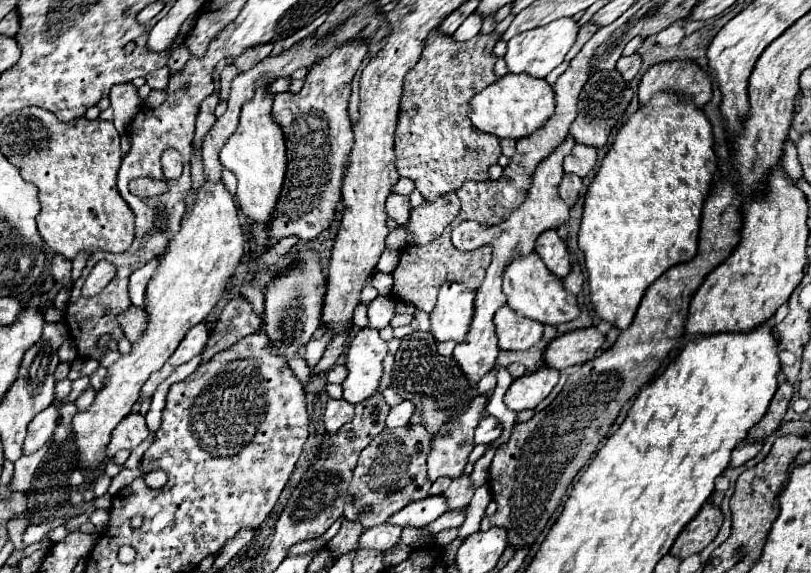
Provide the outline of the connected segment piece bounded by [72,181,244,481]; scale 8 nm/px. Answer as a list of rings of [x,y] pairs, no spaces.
[[[204,181],[194,195],[194,203],[184,215],[178,235],[170,241],[168,251],[160,257],[158,269],[148,283],[144,307],[148,327],[144,335],[132,345],[130,355],[122,355],[108,367],[104,387],[96,393],[94,403],[72,419],[76,445],[80,449],[80,467],[86,471],[86,481],[92,481],[90,469],[102,461],[112,429],[130,413],[144,381],[168,361],[188,329],[198,325],[212,311],[244,253],[238,209],[224,181]]]

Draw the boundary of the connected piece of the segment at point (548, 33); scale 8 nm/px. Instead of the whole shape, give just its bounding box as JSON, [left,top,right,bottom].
[504,19,580,79]

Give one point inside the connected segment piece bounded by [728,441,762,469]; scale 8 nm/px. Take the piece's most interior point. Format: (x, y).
(744, 451)

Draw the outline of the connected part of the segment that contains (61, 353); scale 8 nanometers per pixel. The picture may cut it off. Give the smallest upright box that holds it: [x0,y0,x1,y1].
[57,339,78,362]

